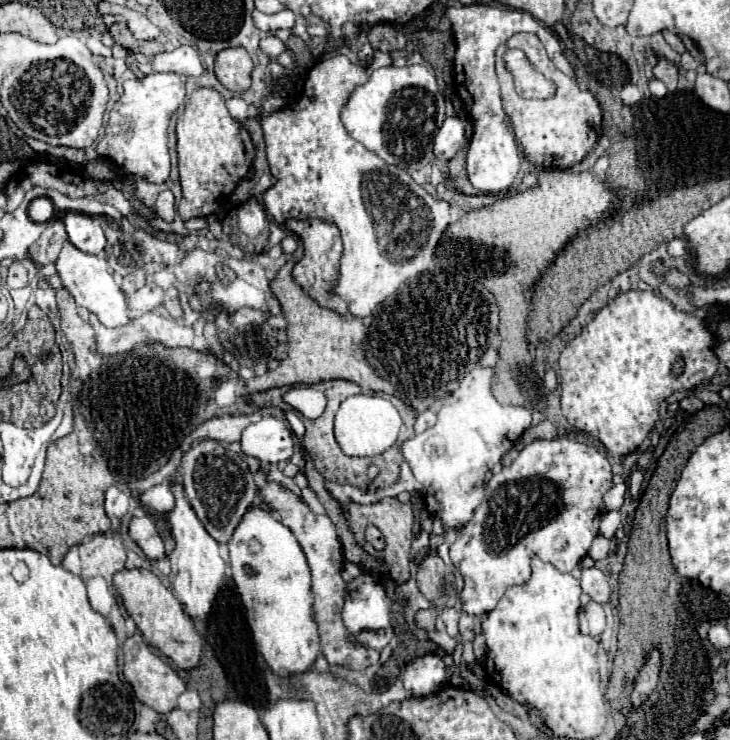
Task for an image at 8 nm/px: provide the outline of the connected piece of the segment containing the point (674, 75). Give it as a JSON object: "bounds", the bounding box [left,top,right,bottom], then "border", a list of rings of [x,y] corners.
{"bounds":[653,58,679,90],"border":[[[659,58],[659,62],[653,66],[653,72],[655,72],[655,78],[659,78],[667,90],[677,90],[677,80],[679,80],[679,70],[673,62],[665,60],[665,58]]]}

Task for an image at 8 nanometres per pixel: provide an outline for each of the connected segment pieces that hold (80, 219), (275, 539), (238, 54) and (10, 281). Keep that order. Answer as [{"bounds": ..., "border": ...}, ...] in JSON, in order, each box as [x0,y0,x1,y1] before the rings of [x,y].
[{"bounds":[61,210,105,254],"border":[[[67,210],[67,212],[61,214],[61,220],[63,220],[65,228],[67,228],[69,240],[79,250],[89,252],[89,254],[103,254],[105,234],[103,234],[101,224],[93,216]]]},{"bounds":[229,508,321,676],"border":[[[249,508],[229,540],[229,564],[235,590],[247,614],[255,648],[277,676],[303,674],[321,654],[313,620],[309,564],[293,532],[261,508]]]},{"bounds":[215,48,253,94],"border":[[[225,48],[215,56],[215,76],[231,92],[239,94],[251,86],[253,62],[245,48]]]},{"bounds":[7,262,29,288],"border":[[[13,262],[13,266],[9,268],[9,274],[7,274],[7,286],[9,288],[23,288],[29,284],[29,278],[27,278],[27,270],[21,262]]]}]

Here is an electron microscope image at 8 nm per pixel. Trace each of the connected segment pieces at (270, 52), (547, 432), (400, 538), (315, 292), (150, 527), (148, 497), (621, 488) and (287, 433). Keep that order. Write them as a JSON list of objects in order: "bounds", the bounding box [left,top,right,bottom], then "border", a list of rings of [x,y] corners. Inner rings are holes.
[{"bounds":[261,36,285,58],"border":[[[267,36],[261,40],[261,52],[269,58],[277,58],[281,52],[285,52],[285,44],[275,36]]]},{"bounds":[515,422,557,450],"border":[[[541,422],[541,424],[537,424],[537,426],[531,426],[531,428],[527,428],[527,432],[523,432],[523,436],[521,436],[521,440],[515,444],[515,448],[517,450],[521,450],[523,446],[527,446],[527,444],[531,444],[535,438],[540,438],[543,440],[553,440],[557,436],[557,430],[555,430],[555,426],[551,424],[551,422]]]},{"bounds":[343,498,413,584],"border":[[[383,498],[375,504],[369,504],[369,506],[361,506],[361,504],[345,504],[343,506],[345,512],[349,514],[349,524],[351,524],[351,532],[355,534],[357,542],[361,544],[361,548],[365,548],[371,556],[377,556],[381,560],[385,560],[387,564],[391,564],[391,578],[397,582],[397,584],[403,584],[409,580],[409,550],[411,550],[411,540],[413,540],[413,534],[411,534],[411,528],[413,528],[413,508],[411,504],[403,504],[399,502],[397,498]],[[363,526],[377,526],[385,538],[385,548],[383,550],[375,550],[367,540],[365,540],[365,528]]]},{"bounds":[285,218,347,316],"border":[[[289,218],[285,222],[285,228],[291,230],[291,232],[295,232],[301,238],[303,248],[305,248],[303,250],[303,258],[293,268],[293,280],[321,308],[329,308],[329,310],[335,310],[339,316],[345,316],[347,314],[347,304],[329,292],[331,290],[331,284],[337,280],[339,258],[341,258],[341,252],[343,252],[339,230],[333,224],[327,224],[327,222],[321,222],[321,220],[295,220],[295,218]]]},{"bounds":[129,514,165,560],"border":[[[147,514],[133,516],[133,520],[129,524],[129,536],[133,538],[133,542],[137,542],[137,546],[145,552],[147,558],[151,558],[151,560],[165,558],[165,546],[163,546],[163,540],[161,540],[151,516],[147,516]]]},{"bounds":[141,482,175,514],"border":[[[161,482],[141,494],[141,504],[147,508],[153,508],[159,514],[167,514],[175,506],[175,496],[173,496],[173,482]]]},{"bounds":[603,484,627,510],"border":[[[615,484],[611,490],[607,490],[603,494],[603,504],[607,510],[619,510],[623,506],[623,500],[625,500],[625,494],[627,494],[627,484]]]},{"bounds":[241,416,295,462],"border":[[[263,416],[241,434],[241,450],[261,462],[285,462],[291,458],[293,448],[295,442],[289,426],[275,416]]]}]

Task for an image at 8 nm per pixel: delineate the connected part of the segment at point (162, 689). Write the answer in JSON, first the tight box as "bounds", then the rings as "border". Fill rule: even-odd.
{"bounds":[123,636,185,714],"border":[[[141,636],[127,638],[123,652],[125,652],[123,676],[133,686],[137,700],[147,704],[159,714],[169,714],[173,708],[177,708],[177,698],[185,692],[185,682],[177,676],[177,672],[167,662],[163,662],[157,654],[153,654],[153,650],[143,642]]]}

